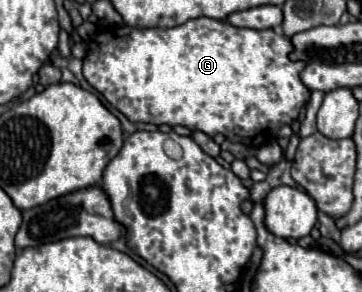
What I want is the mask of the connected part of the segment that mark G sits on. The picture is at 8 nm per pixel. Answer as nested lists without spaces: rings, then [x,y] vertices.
[[[199,17],[173,29],[101,29],[89,43],[89,53],[83,59],[83,75],[131,121],[183,125],[191,131],[203,131],[209,137],[225,135],[231,143],[243,143],[255,149],[273,141],[279,127],[297,121],[301,109],[309,105],[311,91],[299,77],[307,63],[289,59],[291,53],[291,39],[273,29],[239,29],[217,19]]]

